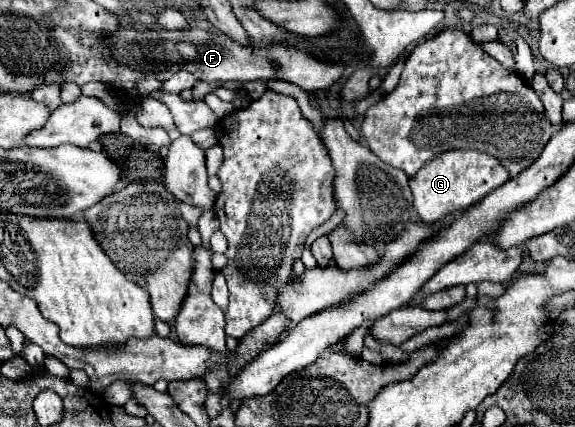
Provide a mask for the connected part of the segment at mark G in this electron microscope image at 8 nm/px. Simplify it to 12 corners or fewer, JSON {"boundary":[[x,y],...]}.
{"boundary":[[449,151],[411,181],[423,223],[467,211],[509,181],[481,151]]}

